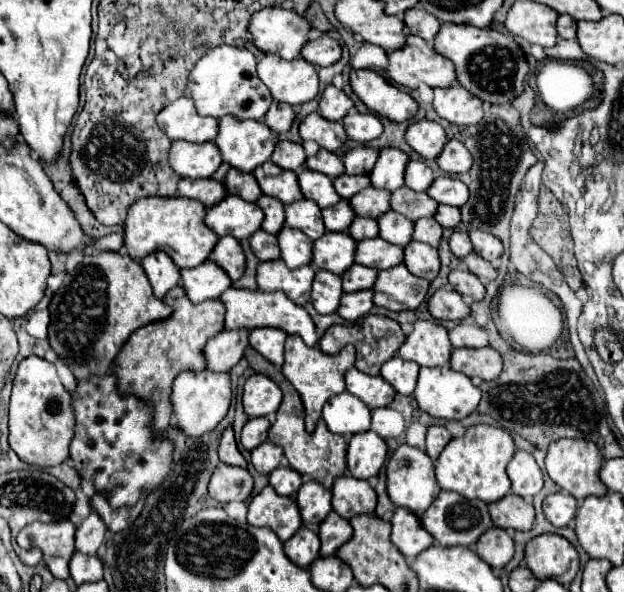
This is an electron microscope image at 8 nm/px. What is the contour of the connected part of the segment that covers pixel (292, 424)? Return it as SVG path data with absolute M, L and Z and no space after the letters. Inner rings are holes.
M250 346L244 350L244 358L248 360L248 364L256 372L262 372L268 378L272 378L280 386L280 390L284 392L284 400L282 400L282 404L280 404L280 408L276 412L276 422L270 426L268 440L284 450L284 456L286 456L286 460L288 460L292 470L296 470L304 478L320 482L324 488L330 490L334 478L338 478L338 476L342 476L346 472L346 440L344 440L344 436L332 434L324 426L324 420L320 420L316 424L316 432L314 434L308 434L304 430L304 406L302 406L296 390L292 388L292 384L282 376L282 372L276 366L272 366L264 356L260 356L256 350L252 350Z

